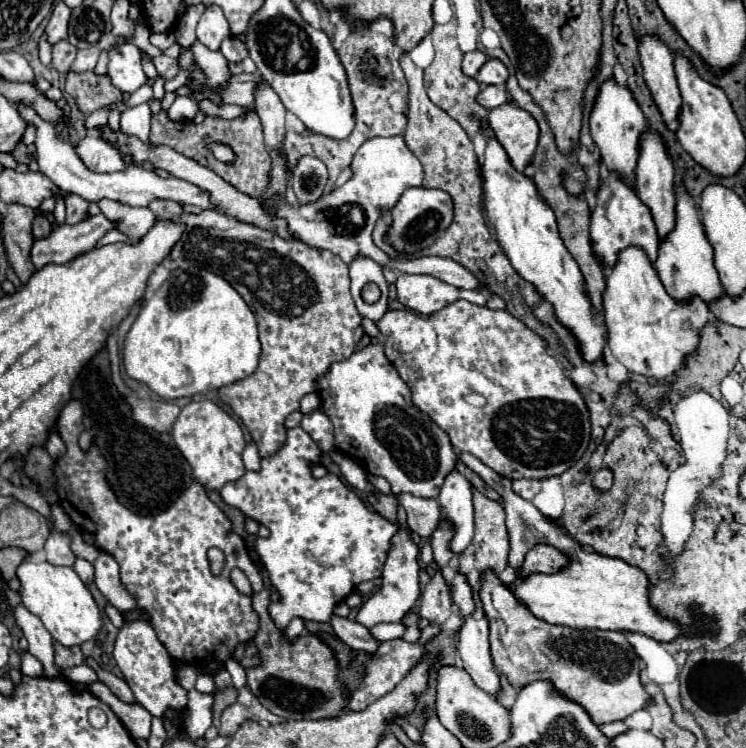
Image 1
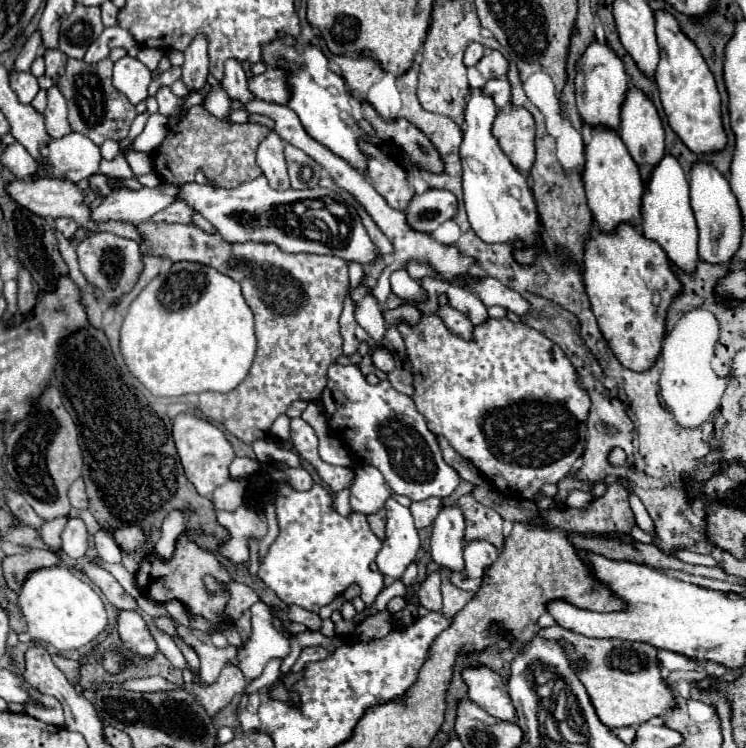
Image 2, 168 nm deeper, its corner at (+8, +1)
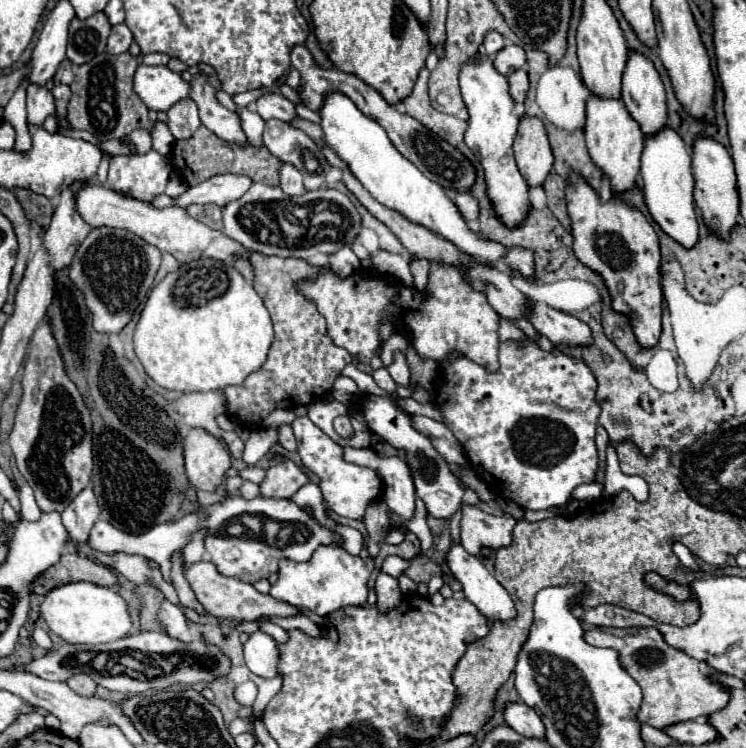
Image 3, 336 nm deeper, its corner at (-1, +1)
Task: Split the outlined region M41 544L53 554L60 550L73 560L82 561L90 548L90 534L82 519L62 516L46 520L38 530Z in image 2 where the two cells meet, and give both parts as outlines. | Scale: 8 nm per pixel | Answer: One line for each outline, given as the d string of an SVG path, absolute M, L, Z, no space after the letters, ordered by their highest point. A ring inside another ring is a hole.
M68 516L46 520L38 530L38 535L42 539L41 544L53 554L60 555L62 549L61 533L65 530L66 522L68 522Z
M68 517L61 533L63 552L73 560L84 560L90 548L90 537L82 519Z

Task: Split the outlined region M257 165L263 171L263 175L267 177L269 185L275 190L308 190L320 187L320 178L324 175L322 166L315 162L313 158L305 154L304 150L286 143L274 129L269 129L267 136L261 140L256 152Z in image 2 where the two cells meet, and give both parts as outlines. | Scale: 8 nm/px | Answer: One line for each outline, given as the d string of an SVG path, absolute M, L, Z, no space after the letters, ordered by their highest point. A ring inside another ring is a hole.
M269 129L266 138L261 140L256 152L257 165L263 171L263 175L267 177L269 185L280 191L290 188L290 178L284 155L285 145L285 140L274 129Z
M286 143L284 149L290 188L308 190L320 187L320 178L324 175L322 166L305 154L304 150Z

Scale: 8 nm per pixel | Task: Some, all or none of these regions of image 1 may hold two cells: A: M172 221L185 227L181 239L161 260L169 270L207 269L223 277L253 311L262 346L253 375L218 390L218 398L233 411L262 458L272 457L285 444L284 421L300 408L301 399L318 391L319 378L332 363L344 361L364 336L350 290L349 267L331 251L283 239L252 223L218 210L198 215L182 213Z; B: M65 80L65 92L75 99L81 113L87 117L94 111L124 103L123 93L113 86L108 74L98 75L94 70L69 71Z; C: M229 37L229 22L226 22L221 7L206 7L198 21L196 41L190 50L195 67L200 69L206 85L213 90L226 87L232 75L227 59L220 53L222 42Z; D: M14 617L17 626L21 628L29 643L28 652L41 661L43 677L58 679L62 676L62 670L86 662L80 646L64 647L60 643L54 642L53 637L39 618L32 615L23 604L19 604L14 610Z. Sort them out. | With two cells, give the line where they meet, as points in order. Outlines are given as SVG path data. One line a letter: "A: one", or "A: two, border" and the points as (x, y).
A: one
B: one
C: two, border (196, 41), (198, 40), (211, 50), (219, 51)
D: two, border (54, 642), (53, 653), (55, 663), (61, 670)

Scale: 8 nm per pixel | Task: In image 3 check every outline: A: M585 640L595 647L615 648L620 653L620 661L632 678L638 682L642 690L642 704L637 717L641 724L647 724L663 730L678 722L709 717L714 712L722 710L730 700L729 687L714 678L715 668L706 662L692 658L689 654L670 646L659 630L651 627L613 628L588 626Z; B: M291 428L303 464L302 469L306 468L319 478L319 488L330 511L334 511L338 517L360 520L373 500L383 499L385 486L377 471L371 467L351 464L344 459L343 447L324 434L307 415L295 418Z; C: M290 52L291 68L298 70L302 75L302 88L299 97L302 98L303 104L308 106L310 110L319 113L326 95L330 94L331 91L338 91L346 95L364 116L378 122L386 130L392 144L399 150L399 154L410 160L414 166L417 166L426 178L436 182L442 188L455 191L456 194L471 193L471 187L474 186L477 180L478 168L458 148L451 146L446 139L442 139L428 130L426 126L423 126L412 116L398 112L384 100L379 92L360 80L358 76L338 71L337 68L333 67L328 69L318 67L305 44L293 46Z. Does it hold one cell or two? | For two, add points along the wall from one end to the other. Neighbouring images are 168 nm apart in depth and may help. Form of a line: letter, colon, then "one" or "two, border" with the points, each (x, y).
A: one
B: one
C: one

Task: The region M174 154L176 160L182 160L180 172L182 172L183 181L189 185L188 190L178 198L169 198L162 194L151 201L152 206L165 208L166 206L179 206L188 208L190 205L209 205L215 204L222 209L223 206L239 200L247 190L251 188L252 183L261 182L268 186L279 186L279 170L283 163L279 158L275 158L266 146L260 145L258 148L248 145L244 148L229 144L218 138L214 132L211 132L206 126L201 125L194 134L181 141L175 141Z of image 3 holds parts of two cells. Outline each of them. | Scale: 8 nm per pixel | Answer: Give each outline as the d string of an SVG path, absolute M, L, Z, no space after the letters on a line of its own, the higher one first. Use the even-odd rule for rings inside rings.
M204 125L198 127L198 130L190 138L175 141L174 154L176 154L176 160L182 160L180 172L182 172L183 181L187 182L189 187L197 186L220 174L247 176L253 183L261 182L261 184L273 187L280 184L279 170L283 163L279 158L275 158L266 146L260 145L260 147L254 148L254 146L248 145L242 148L236 144L229 144L218 138Z
M220 174L214 176L197 186L191 186L178 198L169 198L162 194L151 201L152 206L165 208L166 206L179 206L188 208L190 205L215 204L222 209L223 206L239 200L251 188L253 181L247 176L236 174Z

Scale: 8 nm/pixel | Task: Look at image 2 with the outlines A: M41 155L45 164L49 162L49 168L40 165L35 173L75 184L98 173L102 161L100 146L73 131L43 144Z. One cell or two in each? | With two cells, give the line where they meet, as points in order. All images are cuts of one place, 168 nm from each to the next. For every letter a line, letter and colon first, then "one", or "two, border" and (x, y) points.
A: one

